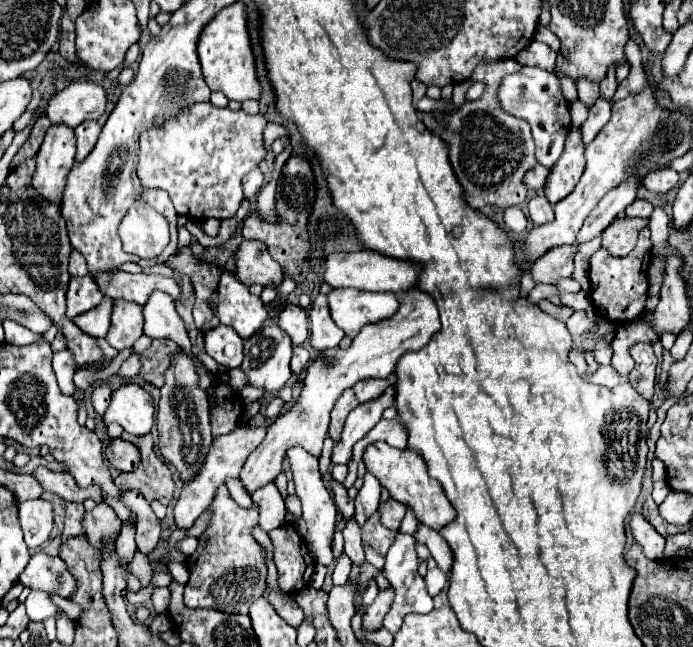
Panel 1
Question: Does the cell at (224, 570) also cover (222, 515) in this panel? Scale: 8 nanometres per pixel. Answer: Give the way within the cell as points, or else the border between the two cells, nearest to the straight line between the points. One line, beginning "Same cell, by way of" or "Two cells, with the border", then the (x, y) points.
Same cell, by way of (220, 542)

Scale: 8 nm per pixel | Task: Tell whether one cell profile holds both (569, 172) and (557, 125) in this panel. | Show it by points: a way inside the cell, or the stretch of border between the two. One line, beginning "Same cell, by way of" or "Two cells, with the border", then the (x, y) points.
Two cells, with the border (550, 169), (561, 157), (567, 134), (572, 126)

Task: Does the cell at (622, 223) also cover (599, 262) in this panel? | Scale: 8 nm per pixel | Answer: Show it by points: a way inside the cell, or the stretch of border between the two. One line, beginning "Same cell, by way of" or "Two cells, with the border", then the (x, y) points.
Two cells, with the border (602, 247), (606, 248), (609, 254), (613, 256), (626, 256), (635, 248), (641, 230), (648, 227)

